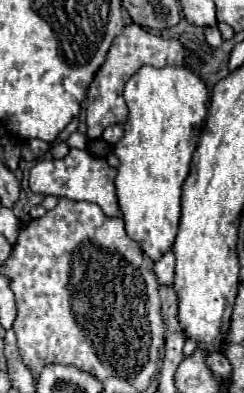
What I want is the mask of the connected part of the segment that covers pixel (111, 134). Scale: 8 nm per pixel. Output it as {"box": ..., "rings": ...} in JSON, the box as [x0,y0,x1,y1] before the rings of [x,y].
{"box":[104,125,124,145],"rings":[[[110,125],[106,131],[104,131],[104,141],[116,145],[124,135],[124,127],[122,125]]]}

